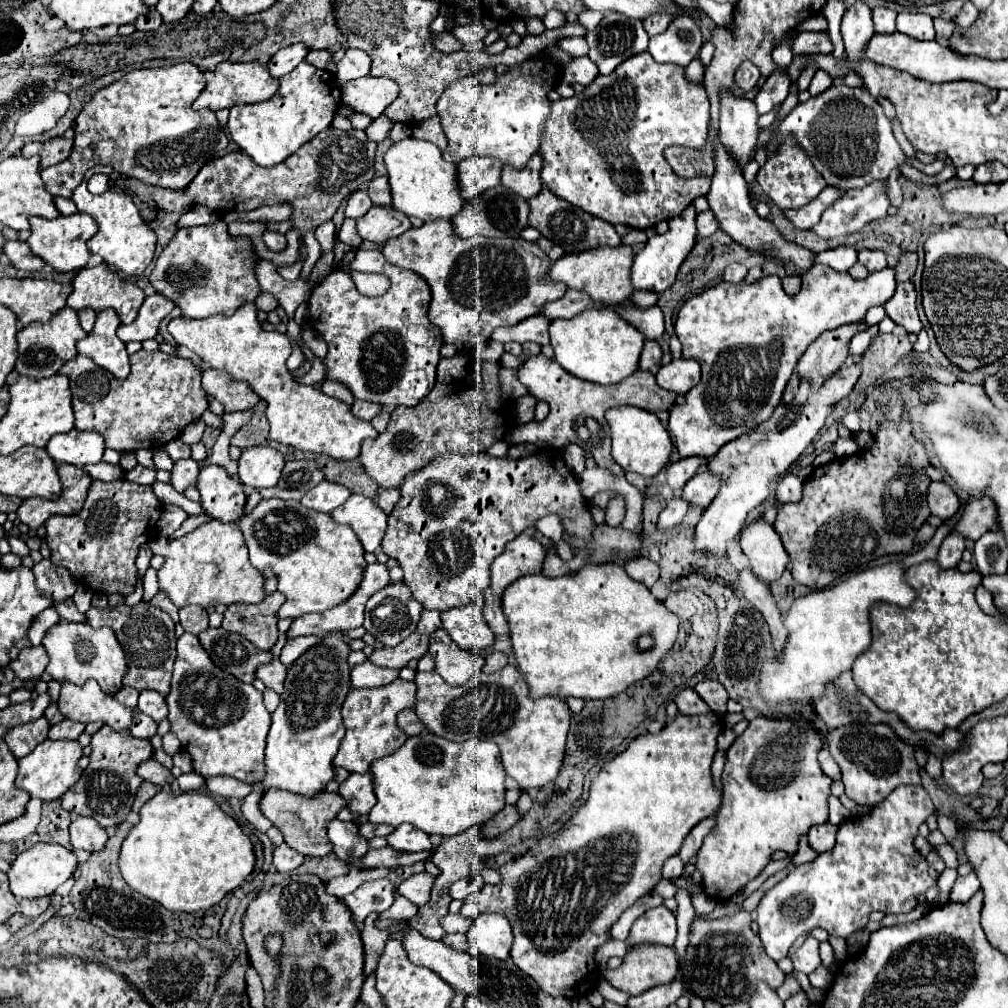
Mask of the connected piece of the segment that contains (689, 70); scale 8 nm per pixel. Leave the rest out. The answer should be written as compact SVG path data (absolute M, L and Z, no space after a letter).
M693 59L693 61L685 67L685 73L687 73L687 79L689 79L691 83L703 85L703 65L699 63L699 59Z

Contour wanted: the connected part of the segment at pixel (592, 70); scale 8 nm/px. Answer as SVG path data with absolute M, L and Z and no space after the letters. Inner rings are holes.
M579 57L579 59L573 59L571 63L565 65L565 71L563 71L563 79L567 83L581 83L581 85L589 85L595 77L599 75L597 67L591 65L589 57Z

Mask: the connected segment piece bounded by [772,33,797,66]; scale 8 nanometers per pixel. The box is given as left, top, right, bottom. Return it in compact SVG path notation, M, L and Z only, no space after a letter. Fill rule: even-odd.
M794 33L785 43L779 45L772 51L772 57L775 64L779 66L789 66L793 59L791 51L792 39L796 37L797 33Z

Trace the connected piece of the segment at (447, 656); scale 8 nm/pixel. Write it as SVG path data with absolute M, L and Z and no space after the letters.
M439 629L431 635L429 653L435 657L435 671L449 683L449 685L463 685L473 675L477 675L483 665L485 657L473 651L459 649L453 639L447 635L447 631Z

